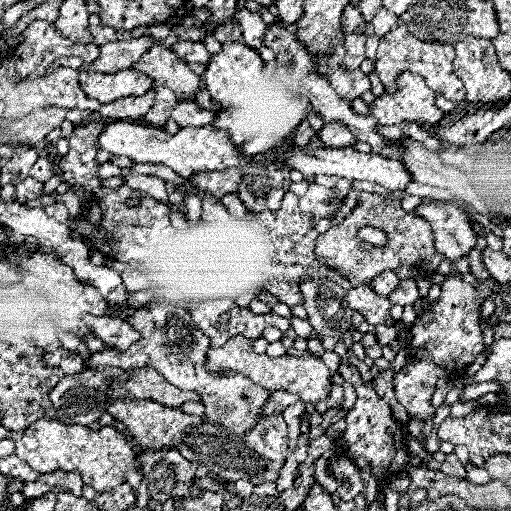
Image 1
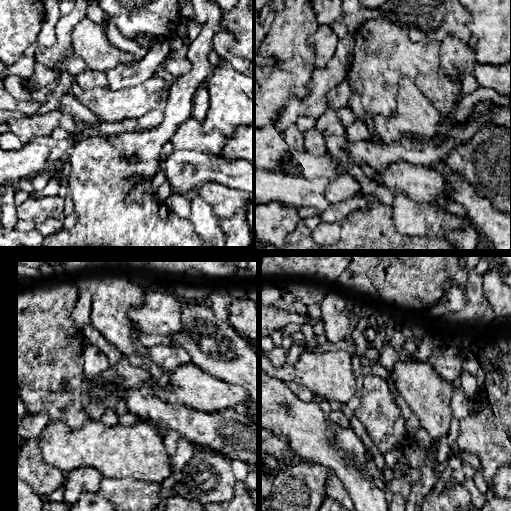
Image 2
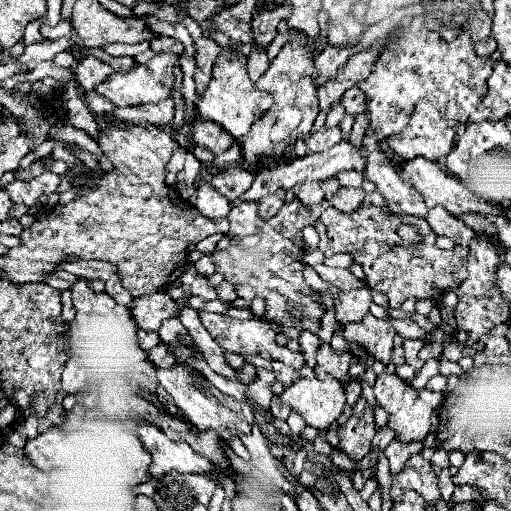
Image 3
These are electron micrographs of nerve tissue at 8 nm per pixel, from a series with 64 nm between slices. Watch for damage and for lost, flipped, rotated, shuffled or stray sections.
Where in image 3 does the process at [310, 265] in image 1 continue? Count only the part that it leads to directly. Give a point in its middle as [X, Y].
[274, 264]

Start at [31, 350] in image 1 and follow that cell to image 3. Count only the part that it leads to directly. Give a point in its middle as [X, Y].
[27, 345]

